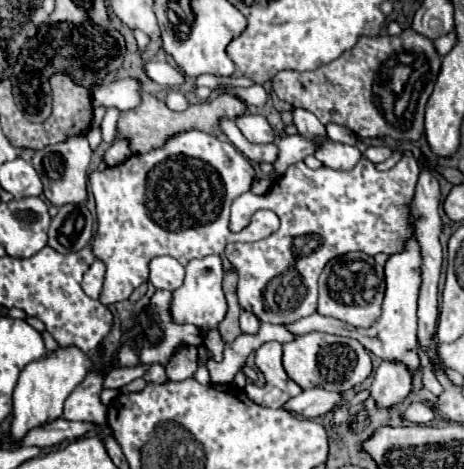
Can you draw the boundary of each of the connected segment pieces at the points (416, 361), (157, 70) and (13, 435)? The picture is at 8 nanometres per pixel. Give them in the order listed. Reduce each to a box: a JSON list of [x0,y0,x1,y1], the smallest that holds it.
[[286,236,422,376],[144,62,186,86],[8,346,90,442]]

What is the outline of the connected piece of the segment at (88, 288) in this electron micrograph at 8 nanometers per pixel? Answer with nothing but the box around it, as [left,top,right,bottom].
[82,260,106,300]

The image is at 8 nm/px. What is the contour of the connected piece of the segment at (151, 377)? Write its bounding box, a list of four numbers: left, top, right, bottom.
[144,364,166,382]

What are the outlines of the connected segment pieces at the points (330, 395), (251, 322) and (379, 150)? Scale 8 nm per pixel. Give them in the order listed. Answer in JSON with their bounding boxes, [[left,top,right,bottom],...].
[[286,388,344,418],[240,310,260,334],[364,146,392,162]]

